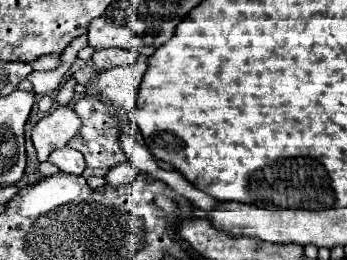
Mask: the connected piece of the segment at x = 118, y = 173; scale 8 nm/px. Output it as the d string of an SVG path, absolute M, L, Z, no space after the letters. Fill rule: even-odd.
M125 160L123 164L117 164L115 168L111 168L105 178L107 178L107 184L121 186L121 184L129 184L137 174L139 174L139 170L133 166L133 162Z

